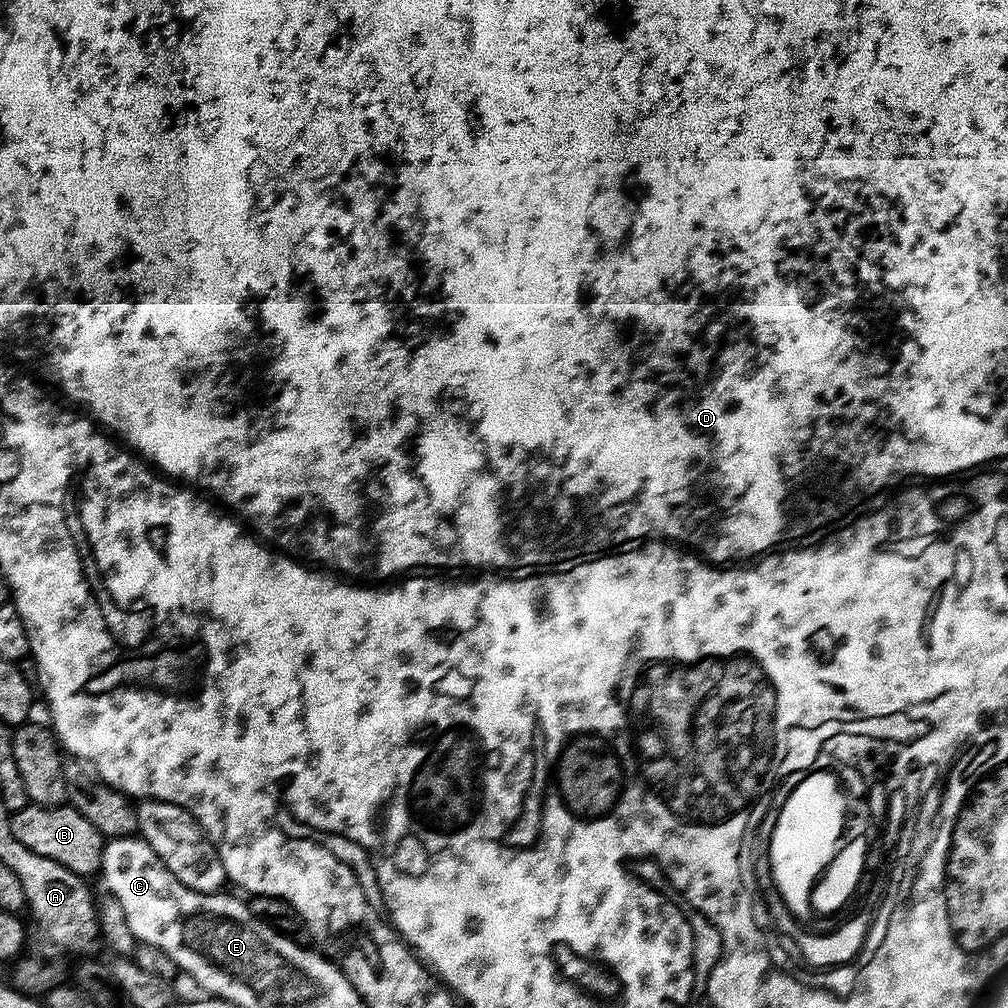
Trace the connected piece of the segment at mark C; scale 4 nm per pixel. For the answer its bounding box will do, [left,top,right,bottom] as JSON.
[98,834,186,945]

